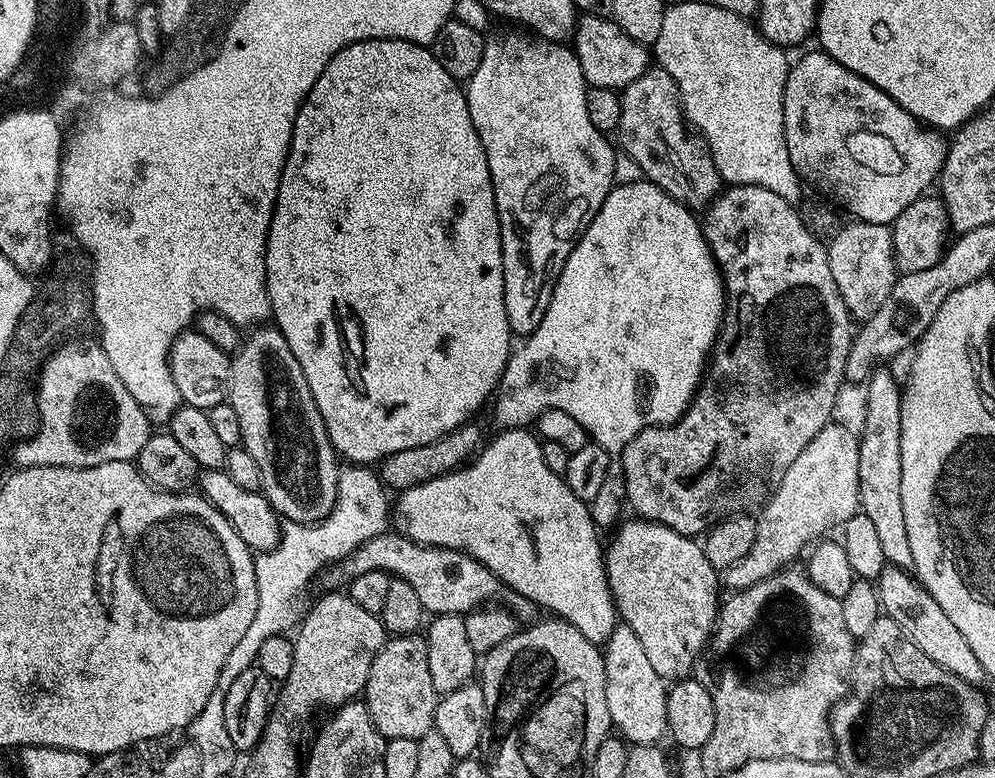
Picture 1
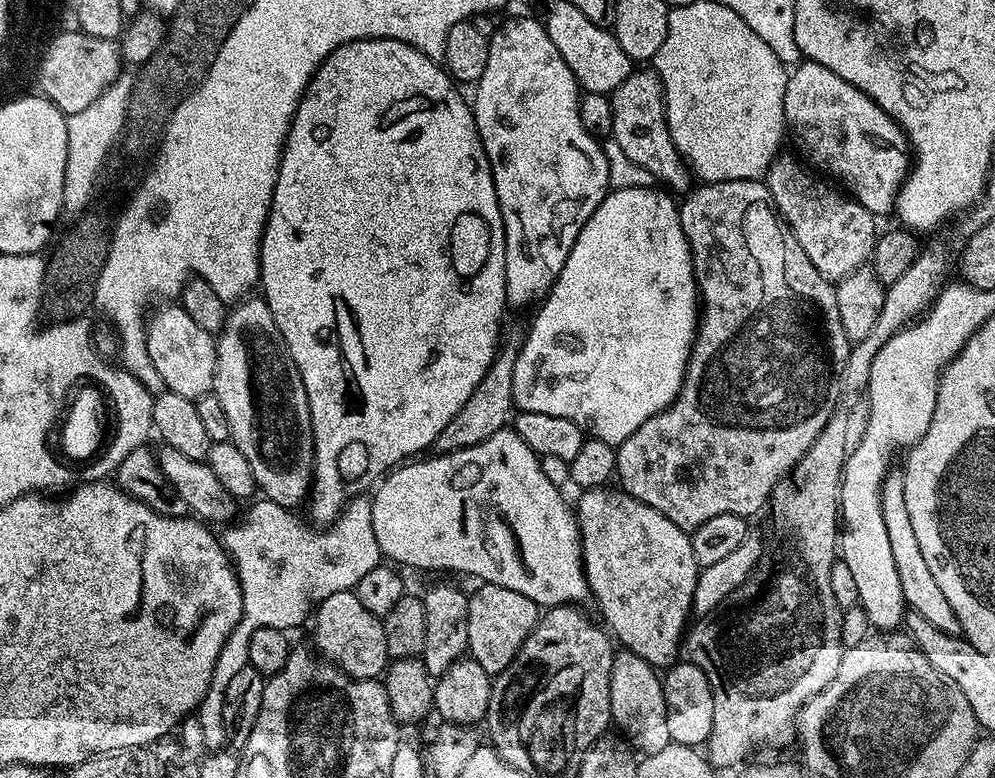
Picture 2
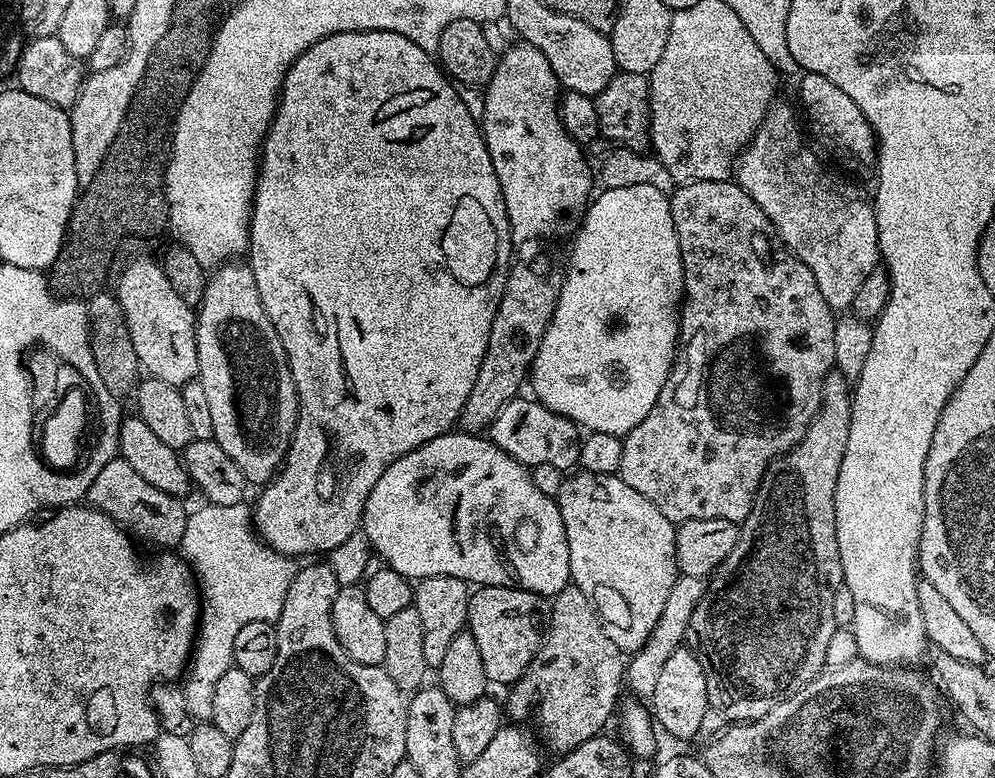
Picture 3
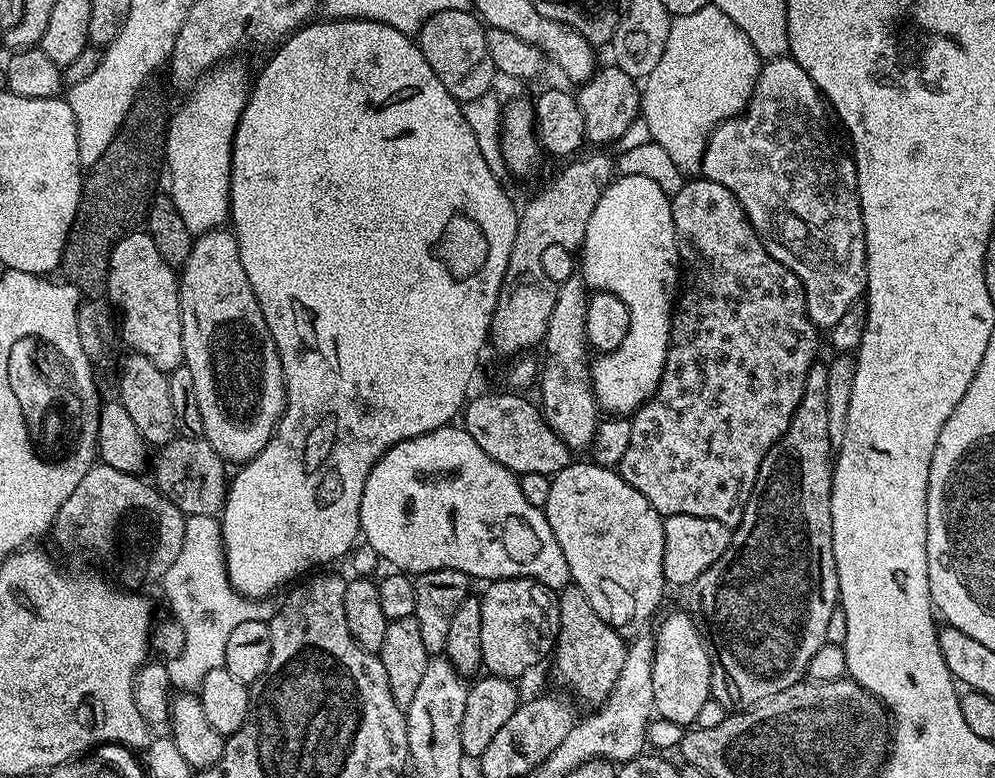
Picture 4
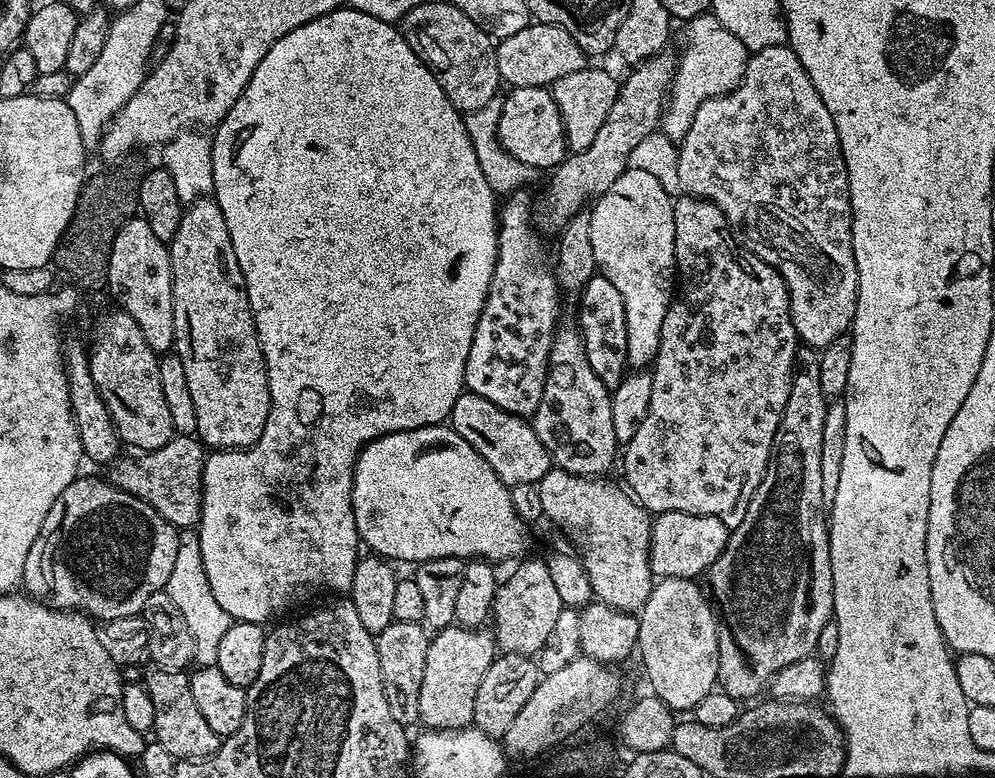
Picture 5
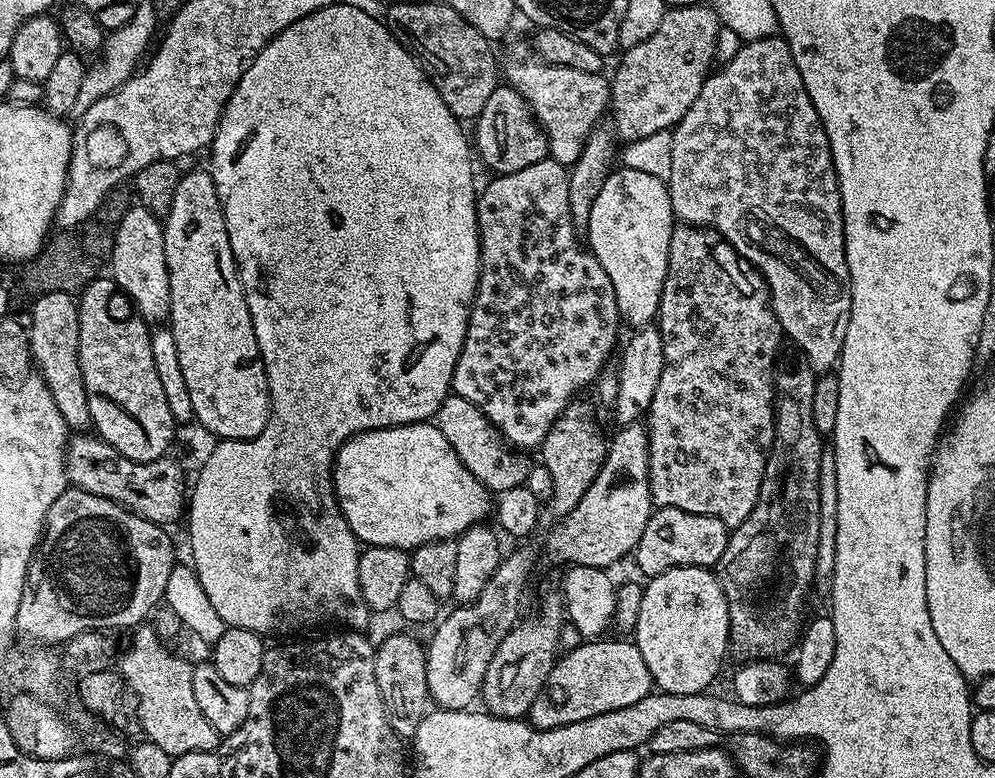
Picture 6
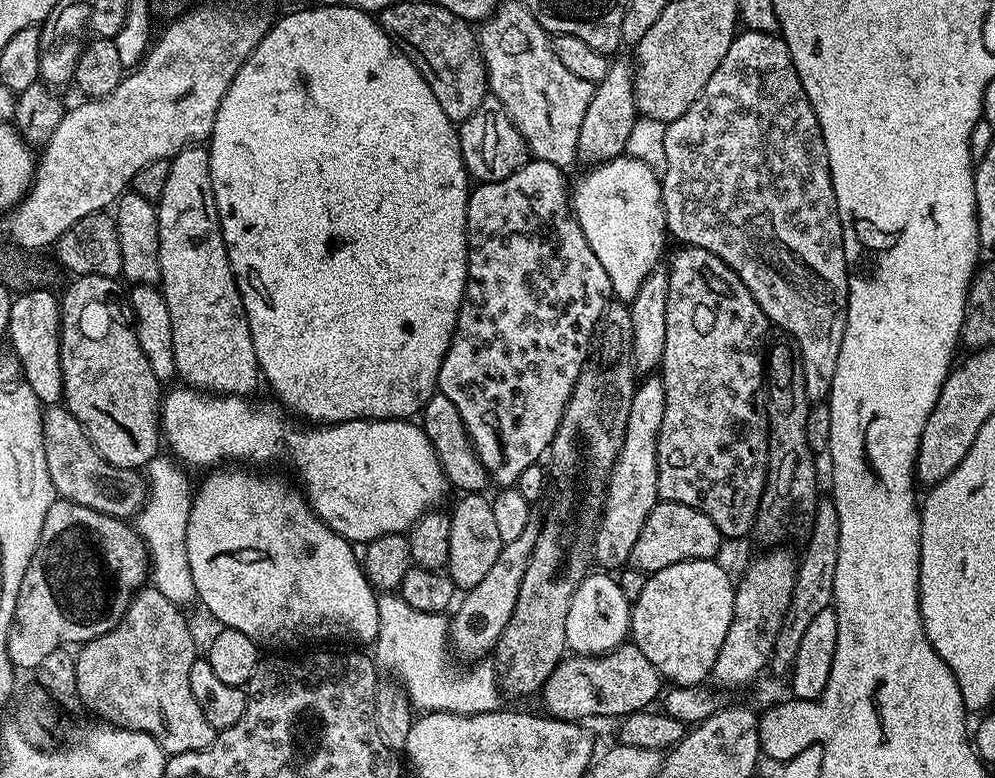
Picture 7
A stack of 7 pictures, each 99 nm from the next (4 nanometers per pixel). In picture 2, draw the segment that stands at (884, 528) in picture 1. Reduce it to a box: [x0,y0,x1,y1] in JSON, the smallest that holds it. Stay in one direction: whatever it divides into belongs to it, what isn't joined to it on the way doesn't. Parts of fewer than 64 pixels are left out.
[880,471,961,636]

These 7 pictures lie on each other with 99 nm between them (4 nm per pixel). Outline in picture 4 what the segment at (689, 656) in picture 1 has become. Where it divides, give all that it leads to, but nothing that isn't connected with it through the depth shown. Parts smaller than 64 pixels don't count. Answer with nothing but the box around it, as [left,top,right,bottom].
[543,462,666,638]

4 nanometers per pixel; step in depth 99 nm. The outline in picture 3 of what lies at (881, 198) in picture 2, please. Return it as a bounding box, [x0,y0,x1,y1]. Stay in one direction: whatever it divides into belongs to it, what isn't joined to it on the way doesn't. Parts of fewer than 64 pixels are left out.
[800,73,878,167]

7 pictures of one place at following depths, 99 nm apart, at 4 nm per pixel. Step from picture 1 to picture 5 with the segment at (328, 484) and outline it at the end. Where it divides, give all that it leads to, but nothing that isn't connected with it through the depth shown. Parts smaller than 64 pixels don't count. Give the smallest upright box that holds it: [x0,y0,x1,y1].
[168,198,270,450]

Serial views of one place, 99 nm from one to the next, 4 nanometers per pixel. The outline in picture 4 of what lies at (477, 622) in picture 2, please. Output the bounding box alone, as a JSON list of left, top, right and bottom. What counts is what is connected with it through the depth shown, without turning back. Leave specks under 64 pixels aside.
[480,578,560,681]

